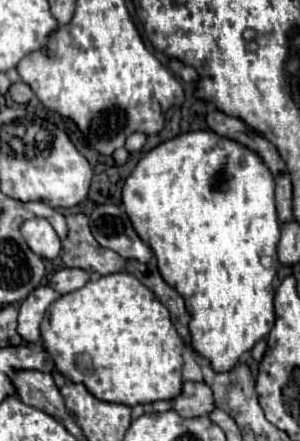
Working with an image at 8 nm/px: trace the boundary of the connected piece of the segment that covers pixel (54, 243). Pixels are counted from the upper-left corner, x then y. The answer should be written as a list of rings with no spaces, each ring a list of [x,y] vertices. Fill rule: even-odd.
[[[44,218],[26,220],[22,224],[22,236],[24,236],[26,244],[30,246],[30,250],[40,258],[54,260],[54,258],[58,258],[58,254],[62,250],[62,242],[60,242],[56,230]]]

